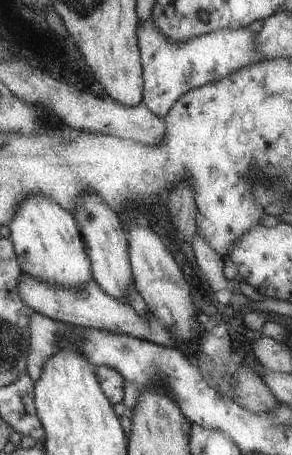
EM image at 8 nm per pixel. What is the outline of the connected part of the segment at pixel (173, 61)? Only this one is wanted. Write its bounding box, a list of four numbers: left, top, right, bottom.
[139,18,261,118]

